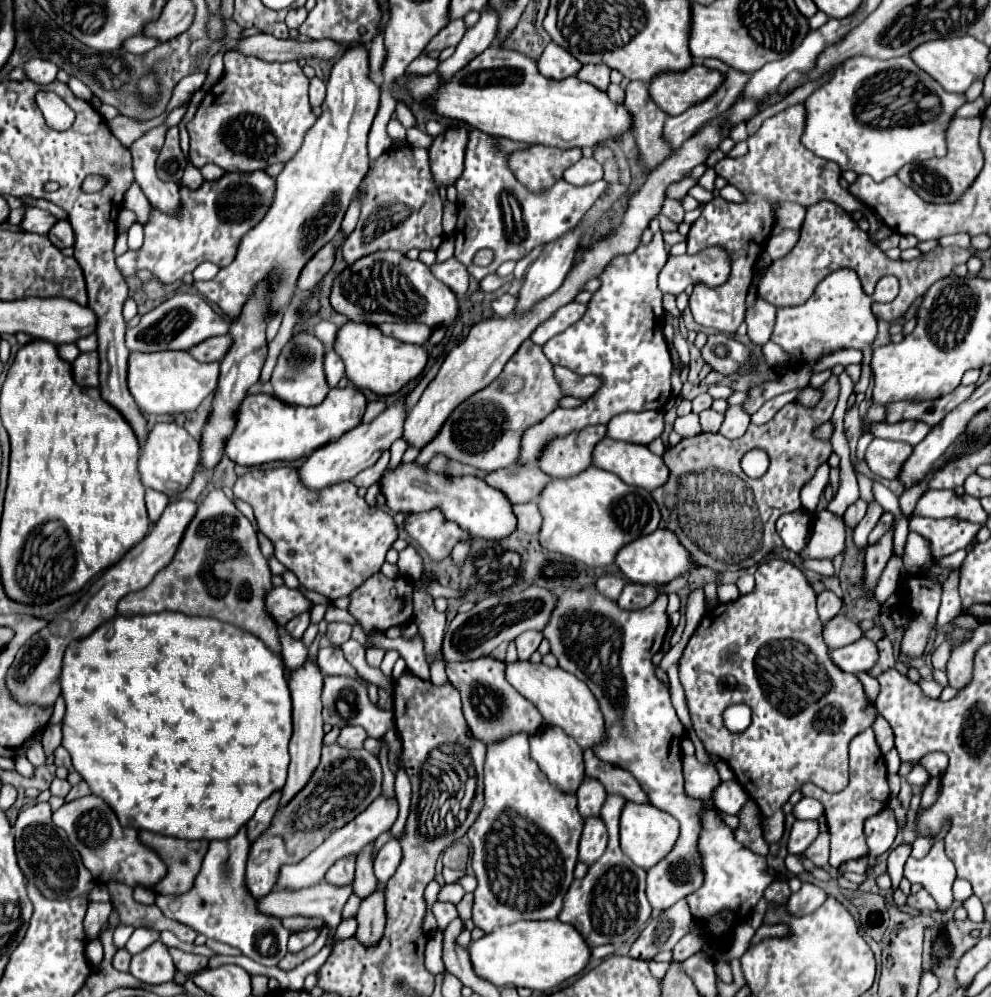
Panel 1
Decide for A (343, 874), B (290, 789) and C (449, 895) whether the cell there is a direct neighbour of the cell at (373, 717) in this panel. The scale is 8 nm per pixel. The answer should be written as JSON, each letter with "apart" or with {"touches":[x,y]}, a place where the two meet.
{"A":"apart","B":{"touches":[321,700]},"C":"apart"}

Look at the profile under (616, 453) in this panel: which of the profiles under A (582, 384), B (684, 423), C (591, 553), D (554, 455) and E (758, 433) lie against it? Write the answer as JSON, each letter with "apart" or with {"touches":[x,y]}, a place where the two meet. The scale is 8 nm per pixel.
{"A":"apart","B":"apart","C":{"touches":[620,478]},"D":{"touches":[594,448]},"E":{"touches":[666,478]}}

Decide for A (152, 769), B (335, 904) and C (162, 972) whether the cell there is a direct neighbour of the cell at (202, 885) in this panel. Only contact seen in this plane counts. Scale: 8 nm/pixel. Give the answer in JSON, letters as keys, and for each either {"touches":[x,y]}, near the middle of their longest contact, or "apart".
{"A":{"touches":[229,837]},"B":{"touches":[266,913]},"C":"apart"}

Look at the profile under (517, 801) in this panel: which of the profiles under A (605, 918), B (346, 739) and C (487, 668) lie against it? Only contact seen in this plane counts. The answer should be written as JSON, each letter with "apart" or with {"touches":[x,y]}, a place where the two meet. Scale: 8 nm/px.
{"A":{"touches":[563,898]},"B":"apart","C":{"touches":[508,735]}}

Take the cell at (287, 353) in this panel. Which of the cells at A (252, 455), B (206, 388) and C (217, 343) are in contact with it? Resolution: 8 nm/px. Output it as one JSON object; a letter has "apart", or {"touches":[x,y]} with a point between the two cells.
{"A":{"touches":[301,405]},"B":"apart","C":"apart"}

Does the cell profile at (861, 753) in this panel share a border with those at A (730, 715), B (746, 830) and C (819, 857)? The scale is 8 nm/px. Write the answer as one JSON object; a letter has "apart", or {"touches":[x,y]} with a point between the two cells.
{"A":"apart","B":"apart","C":{"touches":[829,846]}}

